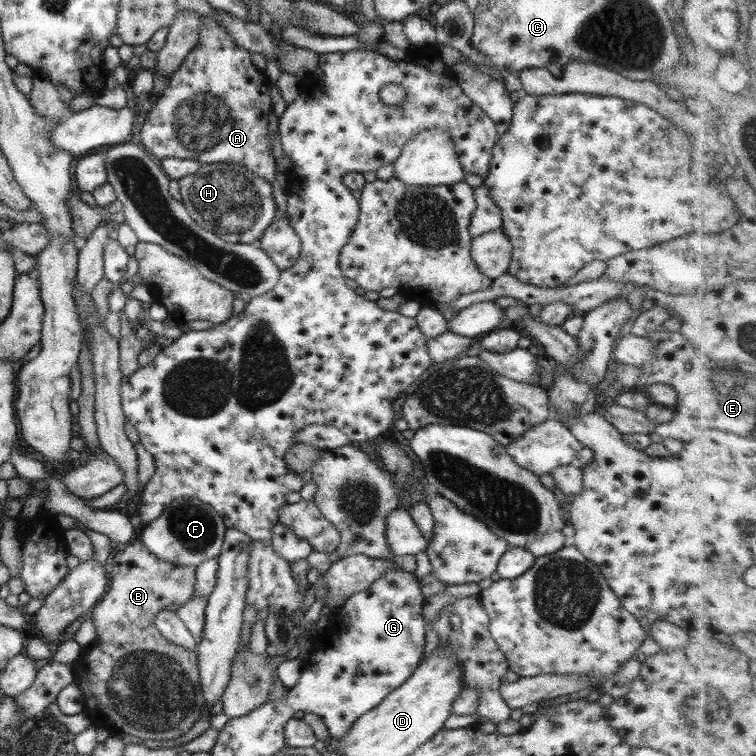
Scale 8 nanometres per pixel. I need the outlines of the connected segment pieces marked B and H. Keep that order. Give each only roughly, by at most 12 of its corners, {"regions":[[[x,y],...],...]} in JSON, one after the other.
{"regions":[[[113,556],[71,663],[91,725],[143,741],[198,720],[196,651],[153,619],[194,567]],[[237,163],[178,180],[193,220],[256,244],[273,222],[270,182]]]}

